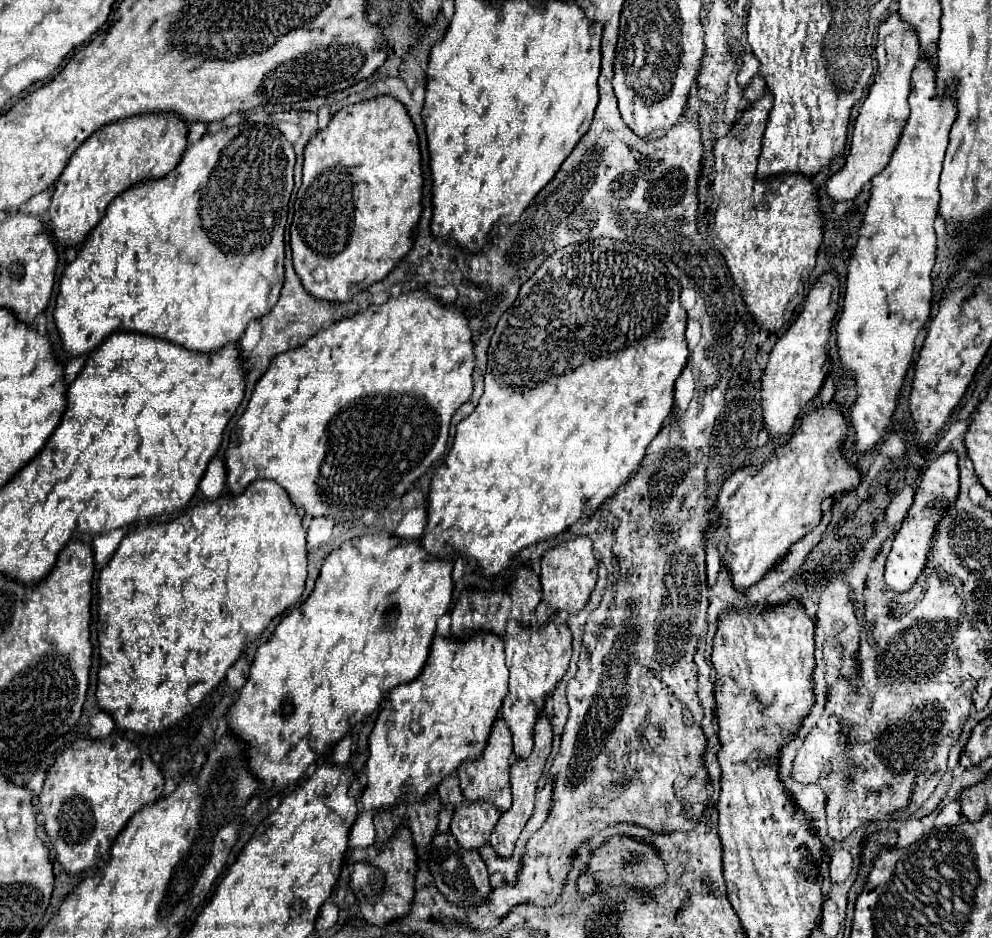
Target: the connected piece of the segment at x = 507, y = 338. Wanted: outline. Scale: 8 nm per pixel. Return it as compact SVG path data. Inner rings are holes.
M597 236L595 240L587 240L587 242L581 240L581 242L575 242L571 246L565 246L561 250L557 250L555 254L551 254L539 266L539 270L521 286L515 304L511 304L511 308L499 318L495 334L491 338L491 346L489 346L489 362L487 362L487 372L485 372L485 392L479 398L479 404L473 410L473 414L457 424L453 448L447 454L443 466L437 468L437 472L431 480L429 508L427 508L429 510L429 524L425 528L425 534L421 536L421 542L429 554L453 556L453 554L461 552L467 558L475 558L479 570L485 576L493 576L493 574L501 572L503 568L507 568L511 558L515 554L519 554L523 548L537 544L541 540L553 538L559 532L563 532L565 528L573 526L573 522L577 522L587 508L599 508L599 500L609 498L629 480L631 470L638 469L639 462L645 456L645 448L659 434L663 420L671 414L673 384L679 378L679 374L683 372L687 358L689 358L689 348L685 342L687 314L681 308L679 290L681 290L679 282L667 272L667 268L661 260L647 254L643 248L639 248L635 244L627 244L623 240L611 240L605 236ZM591 288L595 288L595 302L581 302L581 300L591 300ZM573 302L581 302L581 312L571 312ZM559 312L571 312L571 316L567 316L567 320L557 324ZM623 314L625 314L625 320L629 324L629 330L633 330L631 342L629 342L629 338L623 342ZM543 326L549 326L547 330L551 332L551 336L545 336L547 342L541 342L541 338L543 338L541 328Z

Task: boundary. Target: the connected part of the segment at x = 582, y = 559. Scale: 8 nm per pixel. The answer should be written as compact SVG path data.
M573 538L569 542L557 544L555 548L547 550L541 560L541 586L543 586L543 600L549 610L567 610L577 612L581 610L589 594L593 592L597 582L597 558L593 554L593 542L589 538Z

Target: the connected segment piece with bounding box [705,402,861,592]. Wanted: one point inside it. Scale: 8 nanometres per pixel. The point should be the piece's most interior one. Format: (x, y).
(764, 509)

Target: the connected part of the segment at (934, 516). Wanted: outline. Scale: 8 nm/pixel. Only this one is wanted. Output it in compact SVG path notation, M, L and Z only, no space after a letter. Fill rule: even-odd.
M945 452L927 466L927 470L923 474L923 480L919 484L919 490L915 492L915 500L909 508L909 514L907 514L903 526L899 528L899 532L895 534L893 548L891 548L891 554L887 558L887 566L885 566L885 582L895 592L909 590L917 582L917 578L921 576L921 572L925 568L925 562L927 562L927 554L933 546L935 526L941 520L943 508L947 508L955 502L957 492L959 492L957 454L955 452Z

